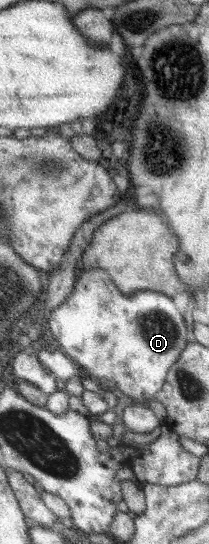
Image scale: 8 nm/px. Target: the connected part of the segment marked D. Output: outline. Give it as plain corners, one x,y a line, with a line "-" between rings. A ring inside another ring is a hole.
100,268
79,270
74,289
66,301
51,309
48,329
60,343
65,355
84,368
90,378
104,381
120,389
123,395
132,398
134,402
145,404
157,398
188,341
184,316
171,297
152,291
137,291
126,295
113,282
109,272

